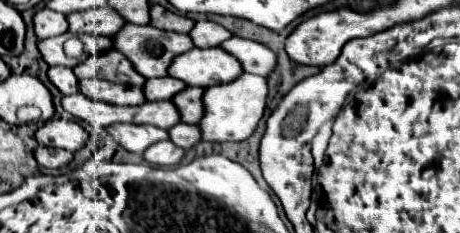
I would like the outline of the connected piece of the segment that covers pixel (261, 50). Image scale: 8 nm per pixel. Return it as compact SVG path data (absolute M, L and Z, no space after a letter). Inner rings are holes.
M232 36L230 40L222 42L220 48L232 54L234 58L238 58L238 62L242 64L242 70L250 74L258 74L266 78L276 66L276 54L254 40Z

